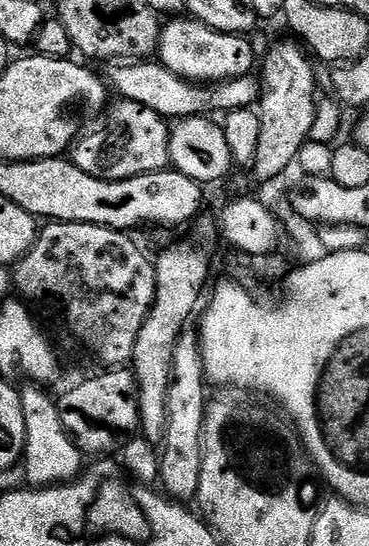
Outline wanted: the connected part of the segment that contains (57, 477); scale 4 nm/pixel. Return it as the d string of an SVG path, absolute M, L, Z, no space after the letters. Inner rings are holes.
M27 384L19 392L21 408L25 408L25 452L21 465L27 474L27 482L35 488L72 481L79 477L85 466L83 451L75 445L61 420L58 401L43 390L46 389L42 385Z

